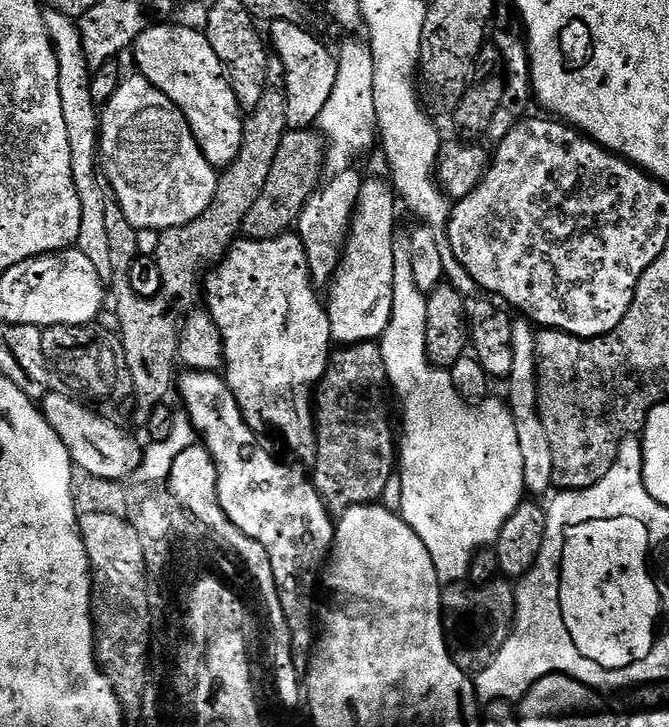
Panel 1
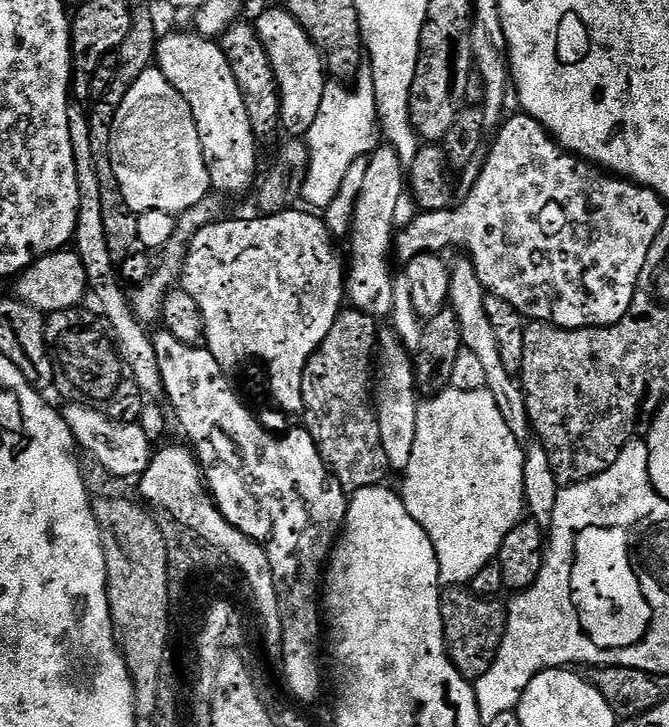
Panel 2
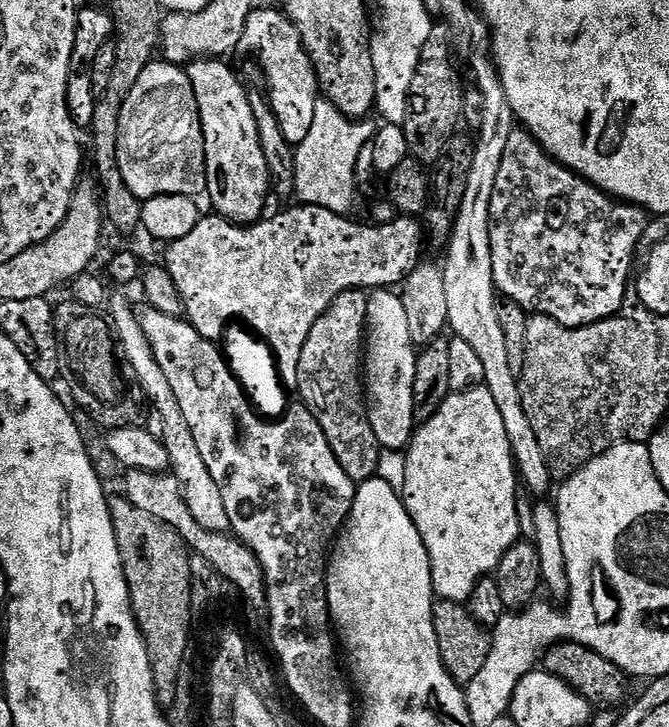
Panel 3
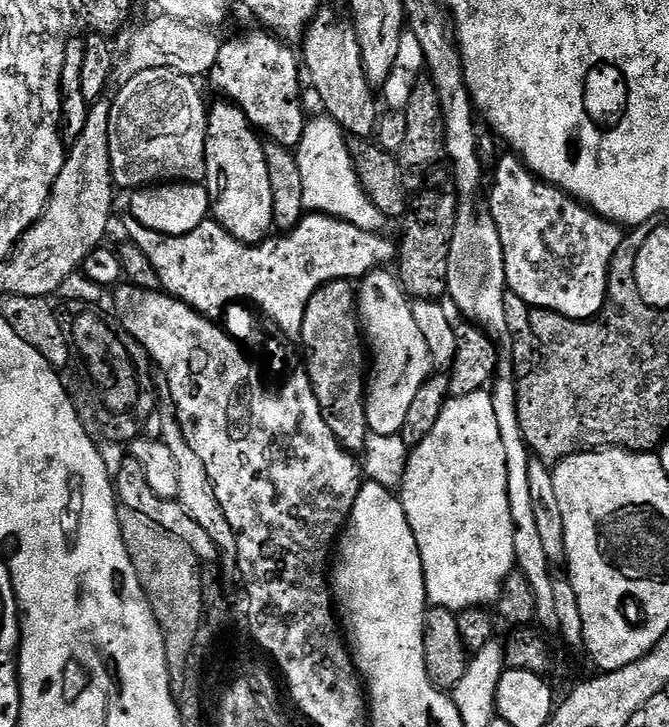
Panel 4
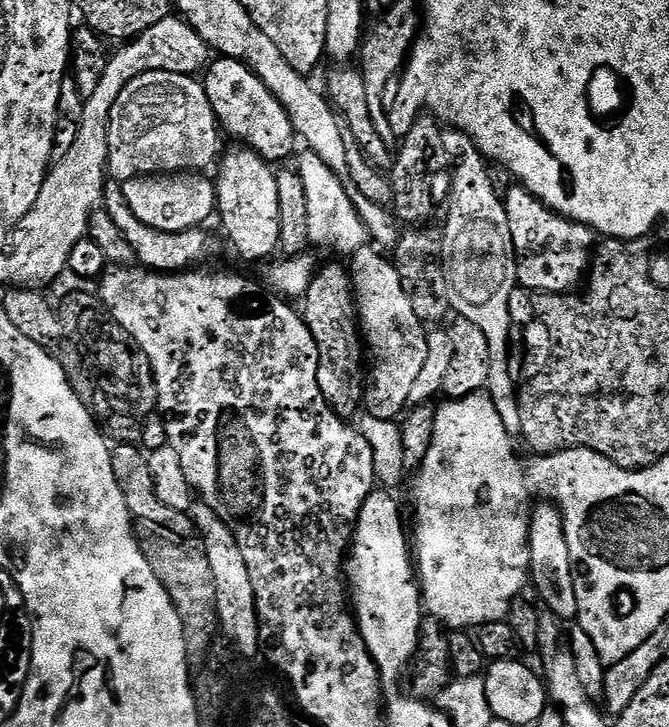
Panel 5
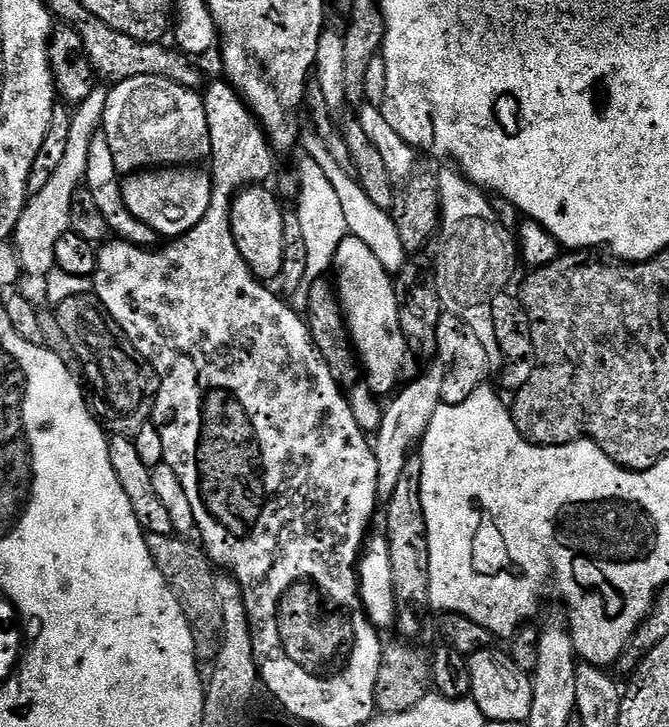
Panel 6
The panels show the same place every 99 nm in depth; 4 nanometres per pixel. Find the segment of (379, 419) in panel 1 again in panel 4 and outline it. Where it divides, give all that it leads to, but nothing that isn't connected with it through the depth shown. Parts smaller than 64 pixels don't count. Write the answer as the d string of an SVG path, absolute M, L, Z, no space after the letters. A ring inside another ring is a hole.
M346 280L322 286L306 306L302 327L308 381L320 403L322 418L326 418L326 426L330 426L344 451L363 453L369 430L364 405L366 348L362 343L357 289Z

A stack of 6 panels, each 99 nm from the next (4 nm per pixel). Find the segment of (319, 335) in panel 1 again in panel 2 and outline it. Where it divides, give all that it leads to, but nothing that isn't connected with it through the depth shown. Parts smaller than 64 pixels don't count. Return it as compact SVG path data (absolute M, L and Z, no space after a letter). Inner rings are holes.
M289 210L287 212L276 212L273 214L257 215L257 220L231 220L225 218L215 224L206 226L198 232L188 243L188 253L184 259L184 271L182 273L182 288L187 291L202 312L202 318L205 320L206 347L209 352L214 354L214 358L218 362L218 366L222 366L225 370L229 370L231 366L238 365L239 360L248 356L263 356L266 360L271 360L272 377L267 388L273 388L276 396L279 396L281 409L284 412L304 412L304 399L300 393L300 372L306 370L308 359L312 357L317 348L326 338L326 334L330 334L330 326L334 326L334 322L340 317L342 305L345 303L345 277L346 264L340 261L340 256L336 253L334 237L328 231L327 223L323 219L320 220L311 211L296 212L297 210Z

